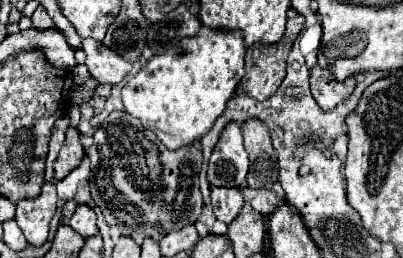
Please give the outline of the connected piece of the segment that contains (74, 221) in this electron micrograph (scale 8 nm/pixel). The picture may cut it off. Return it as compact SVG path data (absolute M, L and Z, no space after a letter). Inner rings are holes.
M80 204L76 208L76 212L72 214L72 218L68 220L68 224L84 238L90 238L94 234L98 234L98 226L96 226L96 214L90 206Z

